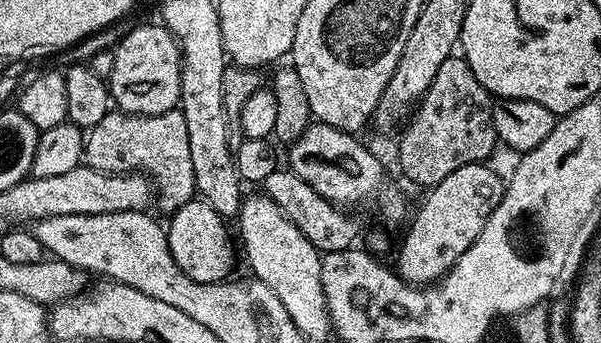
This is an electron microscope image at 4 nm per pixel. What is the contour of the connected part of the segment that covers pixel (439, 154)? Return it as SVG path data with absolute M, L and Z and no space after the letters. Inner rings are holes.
M452 56L444 60L444 64L440 64L436 80L432 80L428 92L417 103L405 126L406 131L398 142L398 162L402 165L403 172L421 188L432 187L444 180L444 176L452 176L452 172L456 172L456 168L464 168L464 164L486 162L494 146L499 145L498 133L494 127L492 95L484 89L480 80L476 80L472 68L461 56Z

